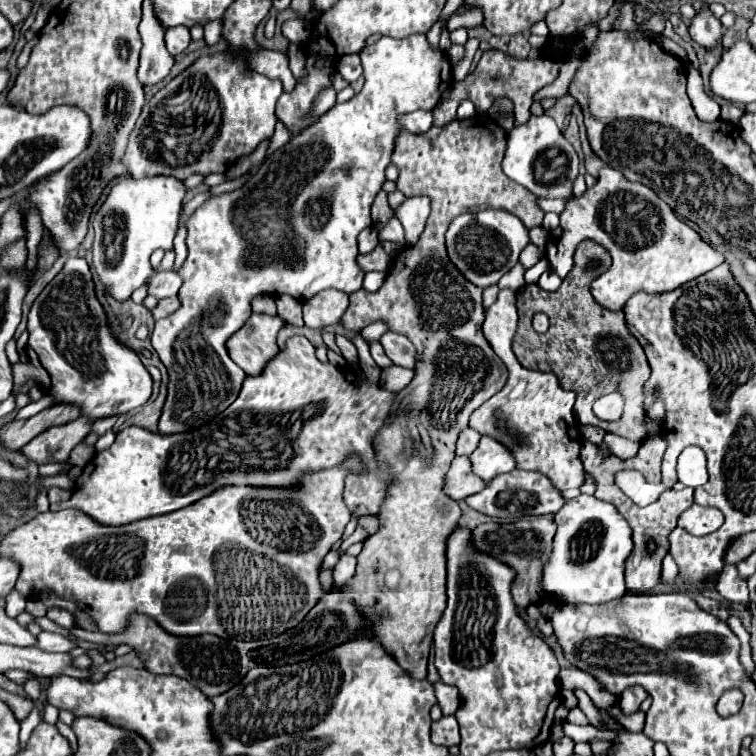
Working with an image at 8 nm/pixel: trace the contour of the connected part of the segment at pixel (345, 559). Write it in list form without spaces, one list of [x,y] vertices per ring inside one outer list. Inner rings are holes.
[[[342,554],[340,560],[338,560],[338,564],[332,570],[334,586],[340,588],[354,574],[354,568],[356,568],[356,558],[354,556],[348,556],[348,554]]]

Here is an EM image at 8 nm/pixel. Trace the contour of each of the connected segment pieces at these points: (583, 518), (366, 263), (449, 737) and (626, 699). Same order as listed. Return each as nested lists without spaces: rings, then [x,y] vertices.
[[[580,494],[568,500],[554,516],[558,532],[550,562],[544,566],[542,588],[560,602],[604,604],[620,598],[624,586],[624,562],[632,552],[632,528],[626,518],[608,502]]]
[[[378,244],[374,248],[374,252],[366,254],[366,256],[358,256],[358,266],[362,266],[364,272],[372,272],[372,270],[378,270],[378,272],[388,272],[390,268],[390,256],[384,252],[382,244]]]
[[[444,716],[438,722],[432,722],[432,732],[430,732],[432,744],[436,746],[458,746],[460,744],[460,734],[458,734],[458,722],[454,716]]]
[[[628,686],[622,694],[620,694],[620,708],[624,712],[636,712],[642,704],[642,700],[646,700],[648,692],[642,686]]]

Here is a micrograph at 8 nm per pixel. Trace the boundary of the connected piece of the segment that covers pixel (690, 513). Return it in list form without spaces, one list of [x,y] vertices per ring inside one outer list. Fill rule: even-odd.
[[[692,504],[690,508],[686,508],[678,518],[678,526],[688,530],[694,536],[708,536],[716,532],[722,522],[724,522],[724,516],[718,508],[698,506],[698,504]]]

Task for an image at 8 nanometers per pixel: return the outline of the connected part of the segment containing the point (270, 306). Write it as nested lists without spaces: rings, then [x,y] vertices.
[[[258,296],[252,302],[252,310],[258,314],[276,314],[276,304],[272,296]]]

